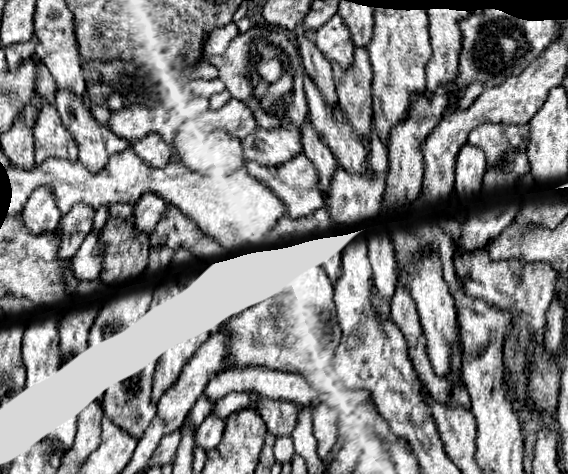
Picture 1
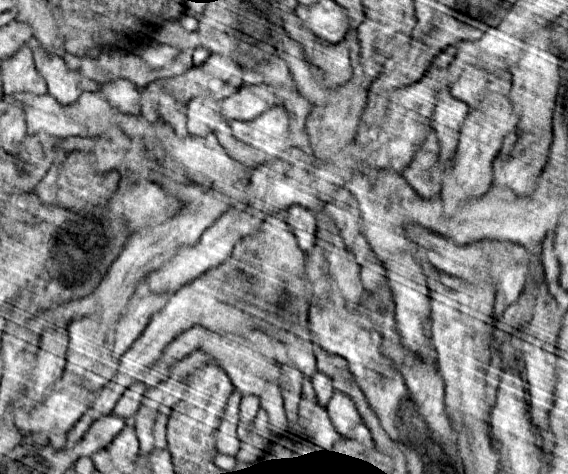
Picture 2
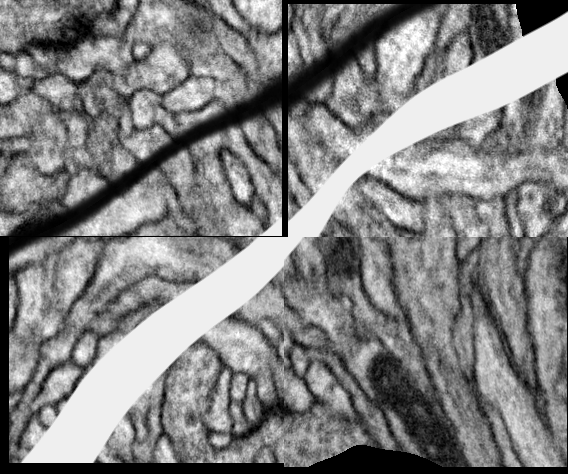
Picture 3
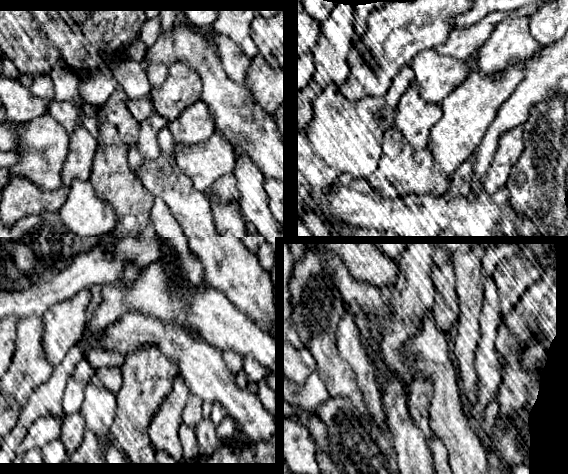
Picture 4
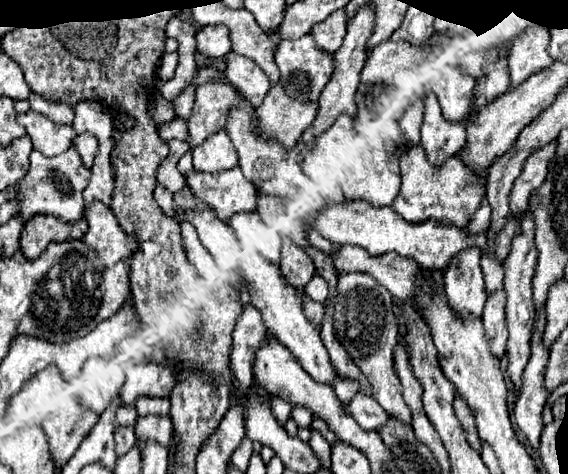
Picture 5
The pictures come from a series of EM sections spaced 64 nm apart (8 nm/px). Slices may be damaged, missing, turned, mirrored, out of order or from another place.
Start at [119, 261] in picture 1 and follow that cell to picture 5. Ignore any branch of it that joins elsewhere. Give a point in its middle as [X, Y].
[42, 229]

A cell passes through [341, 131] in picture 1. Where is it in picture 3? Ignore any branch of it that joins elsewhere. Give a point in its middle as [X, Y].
[233, 44]

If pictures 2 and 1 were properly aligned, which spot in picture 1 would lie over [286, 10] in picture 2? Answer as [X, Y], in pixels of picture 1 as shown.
[298, 38]

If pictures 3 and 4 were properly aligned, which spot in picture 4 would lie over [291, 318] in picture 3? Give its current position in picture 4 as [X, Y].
[263, 341]

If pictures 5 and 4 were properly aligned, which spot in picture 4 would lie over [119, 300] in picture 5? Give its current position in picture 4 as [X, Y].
[82, 246]

